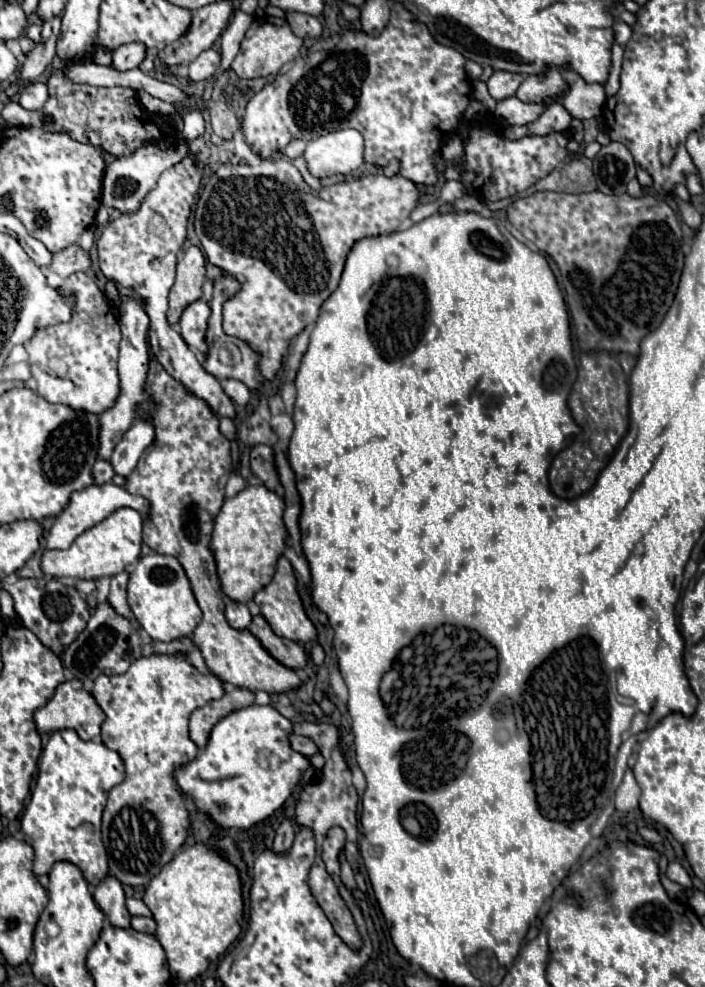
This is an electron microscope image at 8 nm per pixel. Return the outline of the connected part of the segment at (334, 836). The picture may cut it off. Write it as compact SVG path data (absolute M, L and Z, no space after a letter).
M333 827L329 831L329 851L333 855L333 861L339 861L339 851L345 847L345 831L341 827Z

